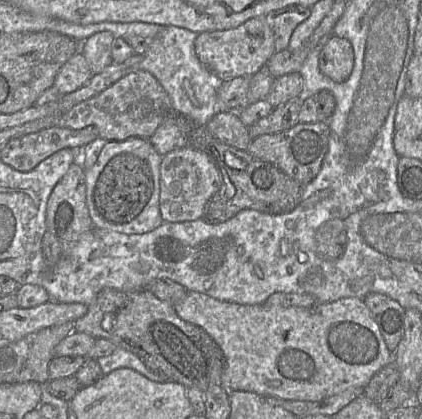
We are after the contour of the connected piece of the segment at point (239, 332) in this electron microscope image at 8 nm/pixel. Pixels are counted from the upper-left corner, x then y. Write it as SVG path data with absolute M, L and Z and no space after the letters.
M187 291L187 294L180 300L172 303L178 316L194 325L201 327L220 347L224 355L224 368L221 374L221 385L228 391L249 391L255 392L264 397L276 397L282 400L296 401L321 401L330 396L339 394L352 387L365 388L372 377L392 359L393 353L388 349L379 327L373 319L371 312L362 298L345 297L327 303L315 303L309 307L298 306L268 306L264 303L245 305L228 301L221 301L209 295L196 291Z

